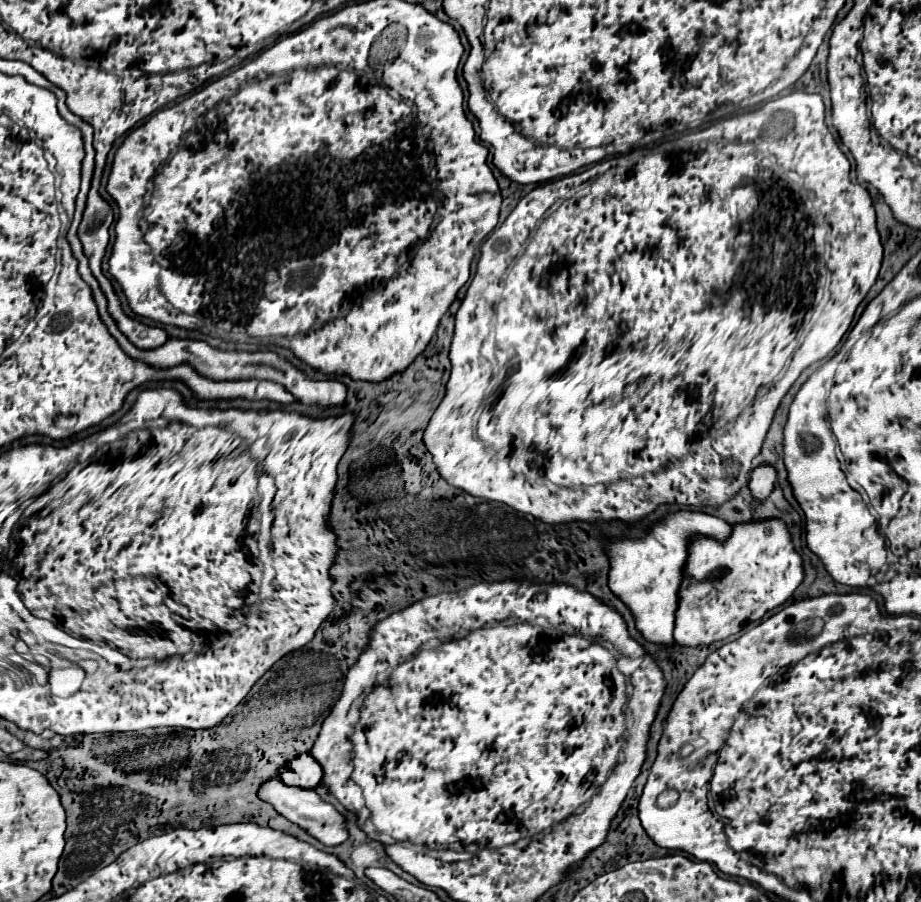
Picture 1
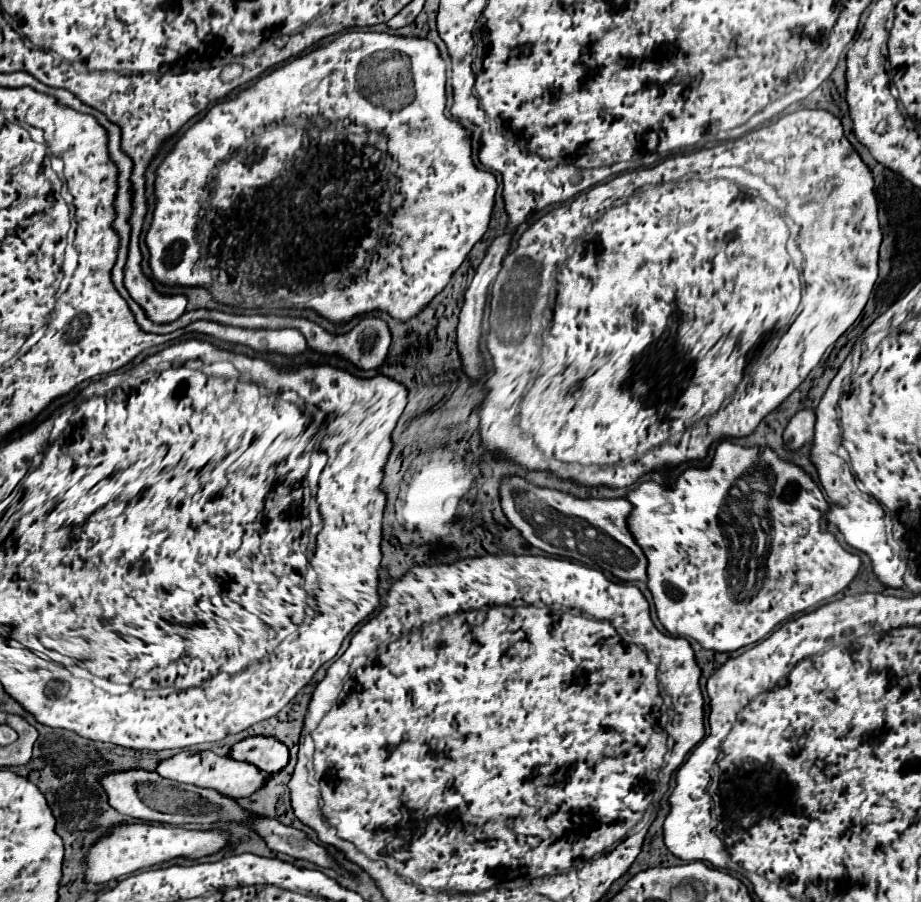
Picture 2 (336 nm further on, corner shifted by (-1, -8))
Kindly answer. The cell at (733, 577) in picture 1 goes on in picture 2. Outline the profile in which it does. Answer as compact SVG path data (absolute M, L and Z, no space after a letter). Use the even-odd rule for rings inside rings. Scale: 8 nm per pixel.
M720 441L716 445L716 453L714 453L714 459L712 459L710 465L684 469L670 483L670 487L664 485L664 483L646 481L646 483L638 485L636 489L628 491L626 501L632 503L632 511L630 511L630 517L628 517L628 531L632 533L634 541L642 547L642 551L648 559L648 571L646 571L648 573L648 589L652 591L654 605L656 605L656 615L658 615L660 623L664 625L664 629L670 635L696 639L704 649L732 653L732 651L738 651L742 647L748 647L748 645L754 645L754 643L762 641L782 621L786 621L792 615L802 613L808 607L812 607L820 601L826 601L826 599L834 597L836 593L840 593L842 589L846 589L852 583L852 579L858 575L860 565L862 565L862 561L856 553L846 551L838 543L836 535L822 527L822 519L828 511L828 505L826 505L826 499L824 499L822 491L814 483L814 479L802 467L780 459L780 455L770 447L760 447L760 445L742 447L742 445L734 445L730 441Z

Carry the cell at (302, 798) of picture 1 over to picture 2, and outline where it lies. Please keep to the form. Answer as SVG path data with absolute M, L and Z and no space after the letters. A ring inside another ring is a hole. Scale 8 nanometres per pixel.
M180 751L174 757L160 761L160 765L156 767L156 773L162 777L168 777L172 781L178 781L178 783L192 783L196 787L212 787L228 797L234 797L234 799L248 797L250 793L254 793L254 789L260 789L266 779L266 775L262 771L258 771L254 765L240 763L240 761L234 761L228 757L220 757L212 751L208 751L208 753Z

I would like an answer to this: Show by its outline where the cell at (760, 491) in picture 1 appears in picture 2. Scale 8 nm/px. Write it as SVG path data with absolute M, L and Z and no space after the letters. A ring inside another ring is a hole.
M802 409L798 411L786 431L784 431L784 443L786 449L800 449L806 441L814 439L814 423L816 423L816 411L814 409Z

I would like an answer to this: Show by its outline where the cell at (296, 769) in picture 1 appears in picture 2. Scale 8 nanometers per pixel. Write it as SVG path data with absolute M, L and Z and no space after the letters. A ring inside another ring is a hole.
M254 735L238 741L230 749L228 757L234 761L252 763L264 773L276 773L284 769L288 763L288 747L280 743L276 737Z

